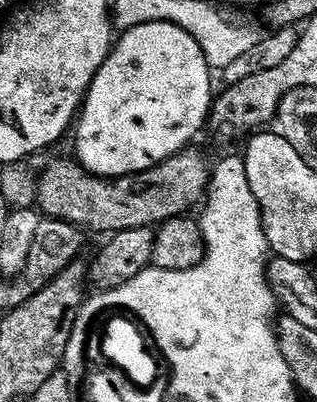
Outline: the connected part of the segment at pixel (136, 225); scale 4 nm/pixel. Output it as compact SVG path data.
M185 149L148 171L104 179L91 175L75 158L55 159L40 173L35 206L41 216L57 219L85 232L153 229L171 219L187 216L191 207L203 204L212 181L213 164L200 151Z

